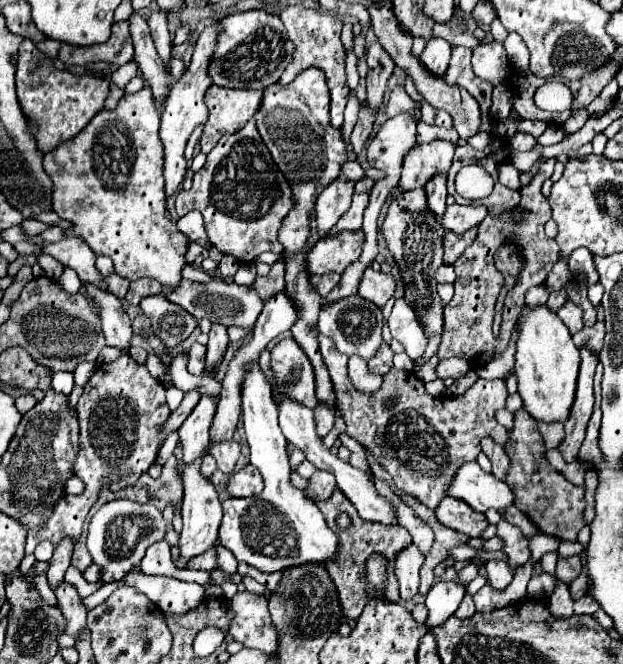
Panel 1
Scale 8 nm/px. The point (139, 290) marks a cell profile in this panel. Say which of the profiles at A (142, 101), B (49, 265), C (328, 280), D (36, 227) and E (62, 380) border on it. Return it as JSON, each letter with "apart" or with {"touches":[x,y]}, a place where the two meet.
{"A":{"touches":[151,277]},"B":"apart","C":"apart","D":"apart","E":"apart"}

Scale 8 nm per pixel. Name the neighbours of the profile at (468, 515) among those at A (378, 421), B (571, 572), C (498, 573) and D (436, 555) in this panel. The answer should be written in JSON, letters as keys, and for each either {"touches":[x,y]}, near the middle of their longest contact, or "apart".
{"A":{"touches":[440,503]},"B":"apart","C":"apart","D":{"touches":[450,527]}}

